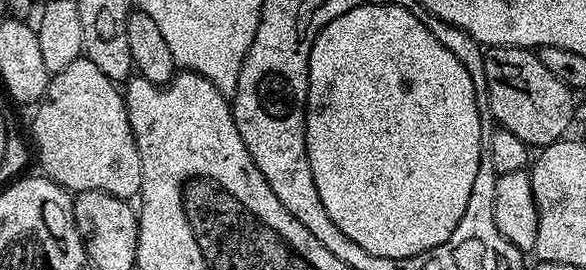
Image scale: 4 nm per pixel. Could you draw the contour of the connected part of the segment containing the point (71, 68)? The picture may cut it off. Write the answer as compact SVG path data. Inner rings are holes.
M79 57L60 72L53 74L43 99L35 104L36 116L32 119L34 155L40 158L40 167L47 178L69 193L101 191L128 201L139 196L142 185L142 157L138 153L136 138L130 125L128 110L121 88L112 82L94 61Z

